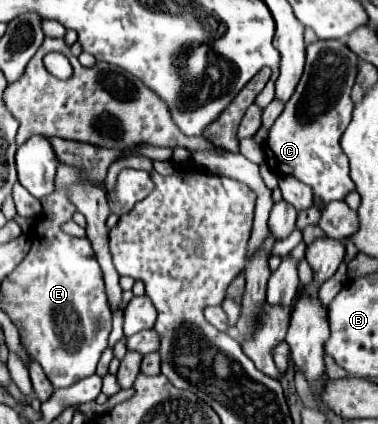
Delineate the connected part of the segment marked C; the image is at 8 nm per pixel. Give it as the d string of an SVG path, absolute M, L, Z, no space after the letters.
M318 39L306 45L306 69L296 87L296 93L286 103L284 111L272 125L266 141L266 163L278 175L292 175L314 191L314 205L344 199L354 191L350 167L340 147L340 137L352 121L354 103L350 91L358 75L358 55L344 41Z

